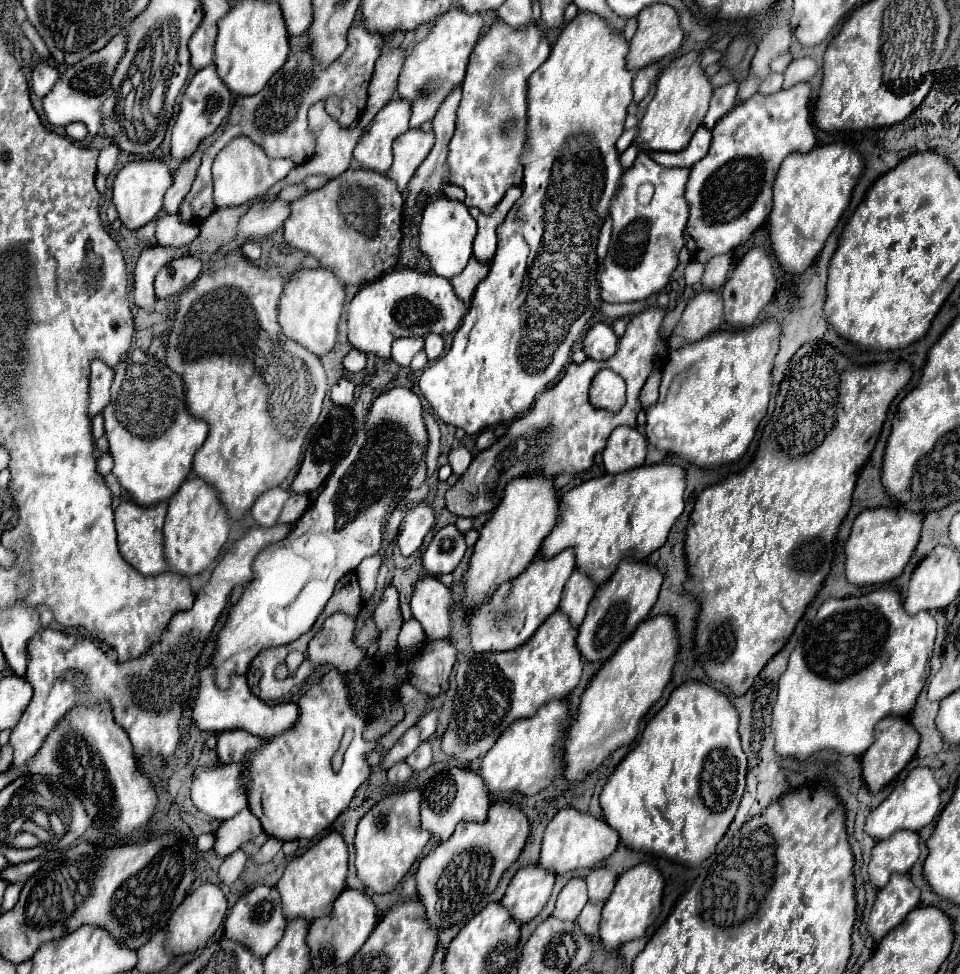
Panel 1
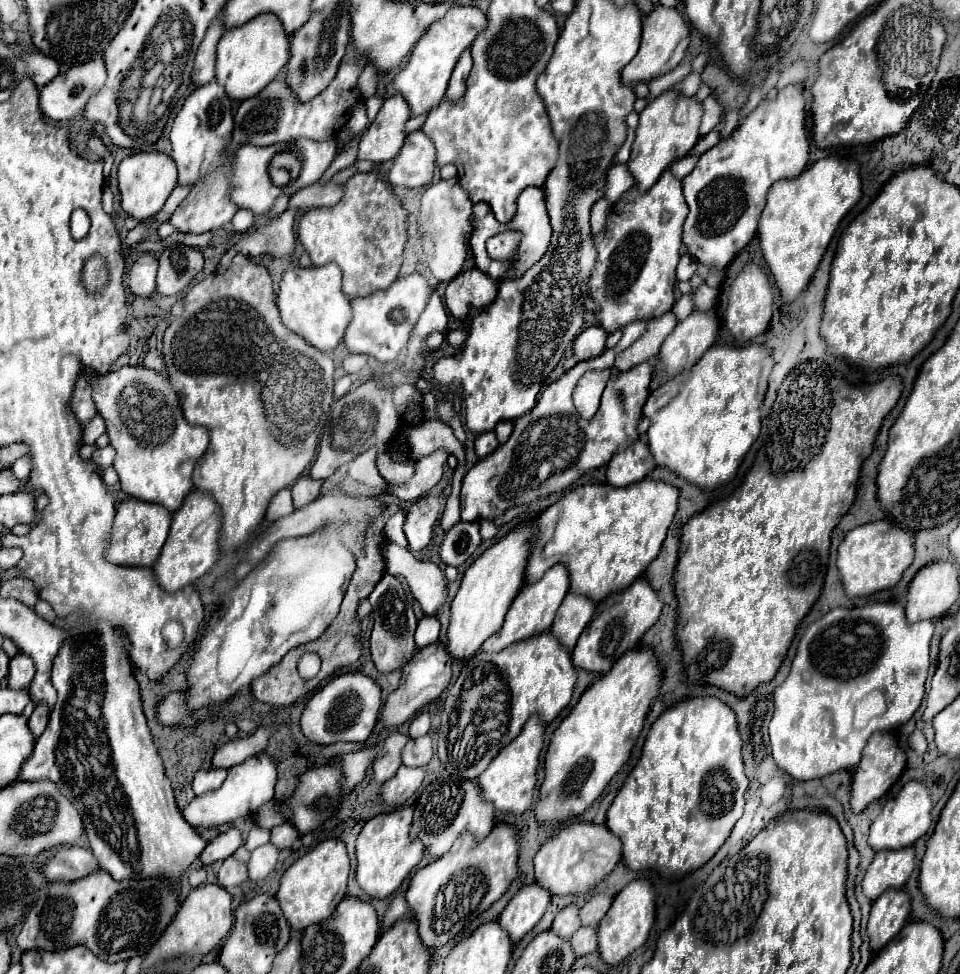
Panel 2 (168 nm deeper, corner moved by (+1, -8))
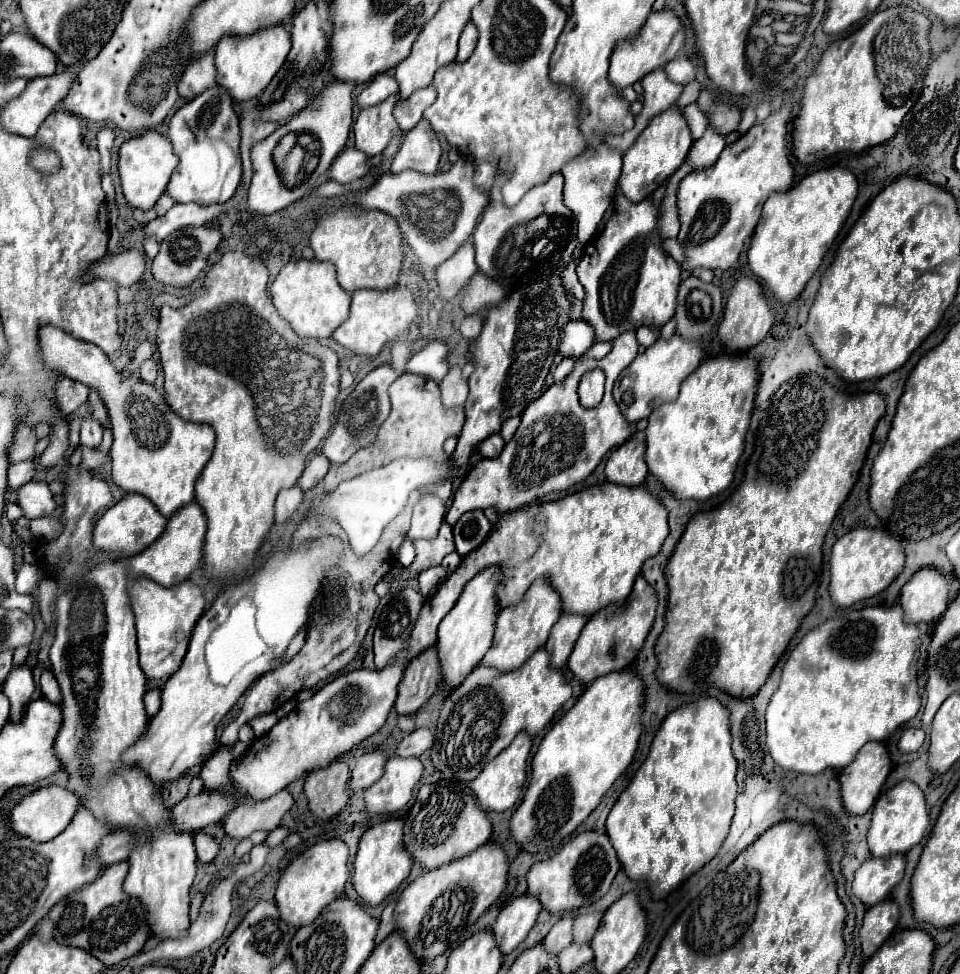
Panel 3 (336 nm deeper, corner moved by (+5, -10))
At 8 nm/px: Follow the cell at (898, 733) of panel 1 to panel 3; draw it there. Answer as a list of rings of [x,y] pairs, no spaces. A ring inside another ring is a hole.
[[[866,742],[858,750],[854,762],[840,770],[840,794],[842,804],[852,816],[868,812],[892,770],[892,760],[882,742]]]

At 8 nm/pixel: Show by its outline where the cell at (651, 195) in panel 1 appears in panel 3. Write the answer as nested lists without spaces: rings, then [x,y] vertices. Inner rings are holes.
[[[622,194],[614,200],[614,204],[610,206],[610,210],[604,214],[604,222],[600,222],[598,226],[598,234],[592,242],[588,242],[584,246],[584,252],[582,252],[582,262],[578,264],[578,278],[586,290],[586,296],[584,296],[584,310],[582,310],[582,318],[594,328],[594,334],[596,334],[596,340],[598,342],[612,342],[614,338],[618,338],[622,332],[626,330],[636,330],[640,328],[640,324],[644,322],[644,326],[652,326],[652,328],[662,328],[676,312],[676,294],[678,294],[678,286],[680,286],[680,274],[682,274],[682,268],[680,264],[662,248],[662,236],[660,236],[660,230],[658,230],[658,214],[660,214],[660,208],[650,200],[642,200],[642,202],[630,202],[626,200]]]

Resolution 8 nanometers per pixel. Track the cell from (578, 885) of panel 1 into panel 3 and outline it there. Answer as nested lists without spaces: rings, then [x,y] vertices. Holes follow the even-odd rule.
[[[564,916],[562,920],[558,920],[552,930],[548,932],[548,936],[544,938],[542,946],[552,952],[558,954],[560,950],[564,950],[566,946],[572,944],[572,916]]]

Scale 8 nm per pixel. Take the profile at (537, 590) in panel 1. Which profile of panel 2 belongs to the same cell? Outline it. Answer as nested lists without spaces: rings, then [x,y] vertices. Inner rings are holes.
[[[554,564],[542,576],[542,580],[538,580],[534,584],[522,586],[522,590],[518,592],[518,596],[514,598],[514,602],[512,602],[512,606],[510,606],[510,610],[506,614],[504,626],[496,634],[486,638],[486,642],[482,644],[482,650],[486,650],[486,652],[500,652],[500,650],[504,650],[506,646],[510,646],[514,642],[520,642],[520,640],[526,640],[526,638],[530,638],[534,634],[550,630],[554,614],[556,614],[558,606],[562,604],[562,600],[564,600],[568,590],[570,590],[570,576],[568,576],[568,570],[566,570],[564,564]]]

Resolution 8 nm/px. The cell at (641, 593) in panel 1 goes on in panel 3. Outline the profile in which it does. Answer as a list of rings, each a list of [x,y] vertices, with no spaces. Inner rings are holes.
[[[638,576],[632,594],[626,600],[624,614],[614,614],[606,622],[600,622],[598,628],[594,628],[594,620],[588,620],[588,624],[580,633],[580,638],[574,644],[574,654],[570,654],[568,658],[568,668],[572,670],[574,678],[580,680],[582,684],[590,684],[600,676],[620,672],[632,666],[632,662],[636,660],[638,652],[644,646],[654,616],[656,616],[656,592],[642,576]]]

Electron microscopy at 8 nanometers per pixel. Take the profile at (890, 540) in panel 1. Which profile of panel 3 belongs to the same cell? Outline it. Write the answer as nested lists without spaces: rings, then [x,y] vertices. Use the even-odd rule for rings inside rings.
[[[854,528],[842,536],[830,556],[830,596],[836,608],[850,608],[852,604],[872,598],[886,590],[904,568],[904,552],[900,542],[880,528]]]

